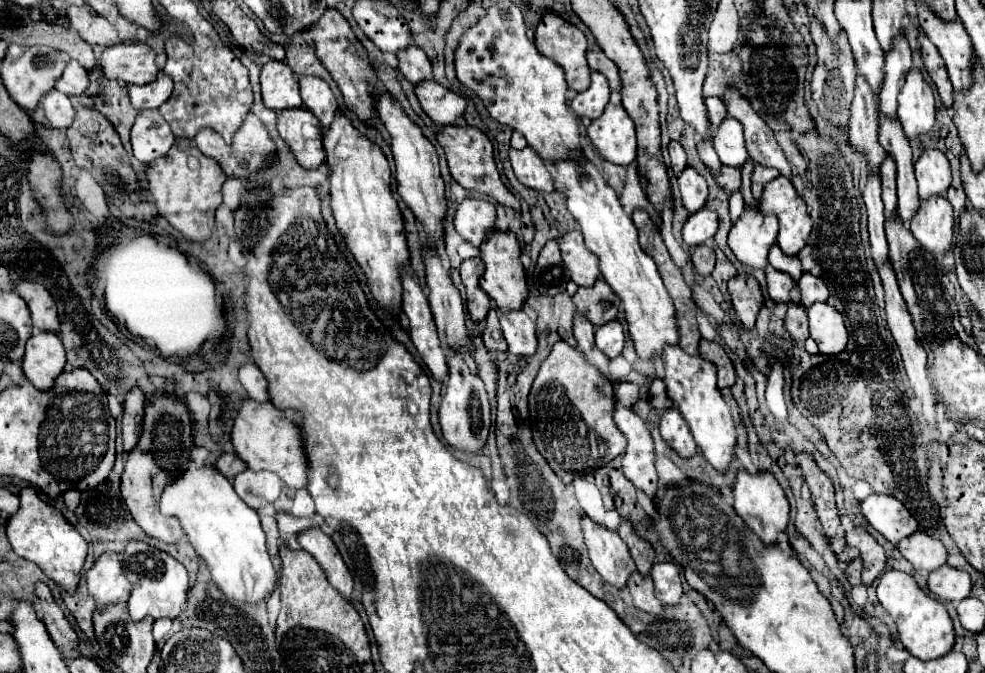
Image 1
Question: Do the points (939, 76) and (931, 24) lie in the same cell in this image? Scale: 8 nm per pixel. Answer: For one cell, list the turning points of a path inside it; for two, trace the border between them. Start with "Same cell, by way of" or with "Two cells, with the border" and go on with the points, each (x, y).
Two cells, with the border (921, 33), (925, 34), (931, 40), (931, 43), (934, 43), (937, 46), (937, 49), (939, 50), (941, 57), (944, 59), (954, 90)

